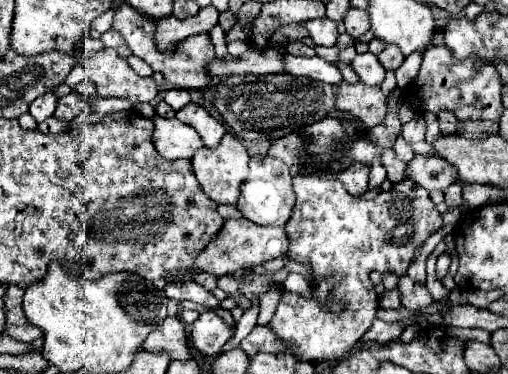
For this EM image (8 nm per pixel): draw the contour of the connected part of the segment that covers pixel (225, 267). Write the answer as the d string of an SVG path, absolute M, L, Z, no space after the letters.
M243 218L227 220L223 224L223 228L219 230L219 234L197 254L193 266L187 268L187 272L181 278L167 276L167 278L163 278L163 282L165 284L191 282L197 272L207 272L207 274L219 278L219 276L225 276L225 274L235 274L239 270L249 270L249 268L255 268L255 266L263 266L267 260L285 256L287 246L289 246L289 240L287 240L287 234L285 234L283 228L263 228L263 226L251 224L249 220L243 220Z

